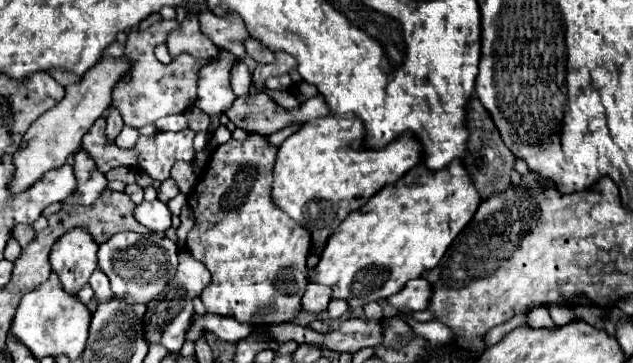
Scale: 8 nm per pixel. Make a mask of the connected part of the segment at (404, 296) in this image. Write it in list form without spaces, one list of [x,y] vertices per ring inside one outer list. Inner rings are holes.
[[[425,278],[409,280],[409,284],[399,294],[395,294],[387,300],[397,310],[401,310],[401,308],[427,310],[425,304],[429,304],[429,280],[425,280]]]

